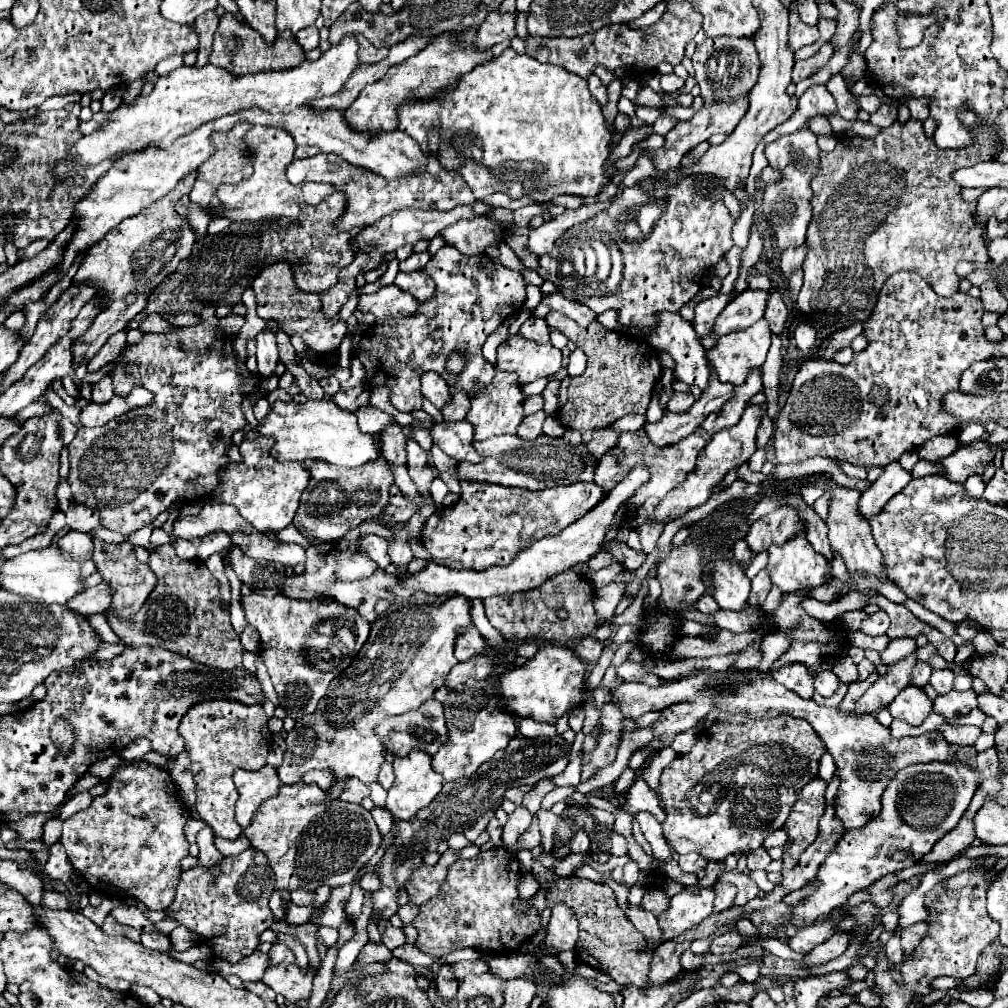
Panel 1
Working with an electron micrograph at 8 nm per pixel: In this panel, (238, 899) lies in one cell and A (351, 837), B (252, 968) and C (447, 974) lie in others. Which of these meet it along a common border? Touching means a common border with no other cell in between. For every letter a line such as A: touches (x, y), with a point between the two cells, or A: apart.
A: touches (267, 863)
B: touches (234, 962)
C: apart

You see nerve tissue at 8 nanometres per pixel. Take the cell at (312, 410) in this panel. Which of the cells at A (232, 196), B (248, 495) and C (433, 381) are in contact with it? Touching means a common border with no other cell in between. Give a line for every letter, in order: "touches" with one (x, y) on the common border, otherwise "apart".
A: apart
B: touches (273, 446)
C: apart

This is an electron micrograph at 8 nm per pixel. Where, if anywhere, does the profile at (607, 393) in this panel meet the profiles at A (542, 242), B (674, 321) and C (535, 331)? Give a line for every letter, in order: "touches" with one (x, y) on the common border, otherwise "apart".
A: apart
B: touches (652, 345)
C: touches (547, 324)

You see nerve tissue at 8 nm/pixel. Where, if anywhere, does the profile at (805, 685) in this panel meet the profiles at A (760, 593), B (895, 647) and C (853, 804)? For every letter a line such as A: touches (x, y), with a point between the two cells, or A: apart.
A: apart
B: apart
C: touches (788, 689)

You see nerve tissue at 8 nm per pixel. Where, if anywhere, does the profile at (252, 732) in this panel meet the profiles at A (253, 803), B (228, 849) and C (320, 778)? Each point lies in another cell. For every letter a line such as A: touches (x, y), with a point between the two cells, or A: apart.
A: touches (238, 791)
B: touches (227, 838)
C: apart

